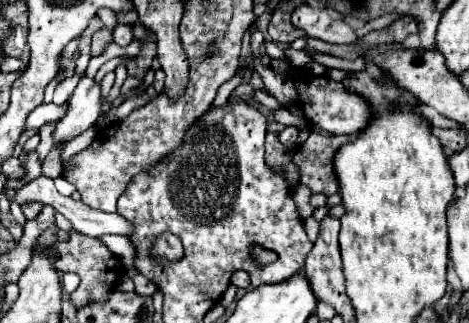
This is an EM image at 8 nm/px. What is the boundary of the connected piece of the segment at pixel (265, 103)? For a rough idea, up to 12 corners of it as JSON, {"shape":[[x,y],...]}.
{"shape":[[254,91],[254,99],[260,107],[270,113],[286,106],[278,103],[274,97]]}

